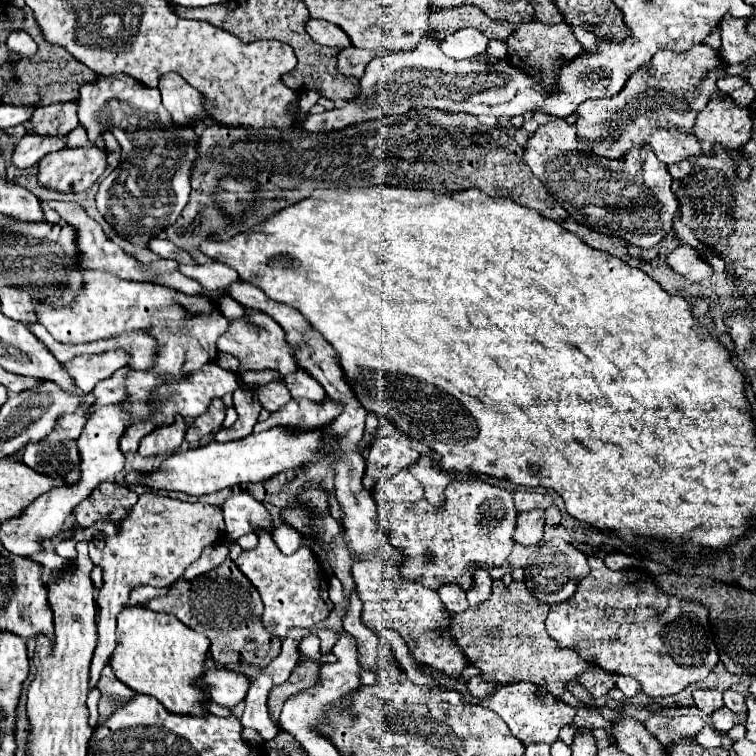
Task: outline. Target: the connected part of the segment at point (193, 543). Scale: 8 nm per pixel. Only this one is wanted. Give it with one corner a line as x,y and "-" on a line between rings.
155,492
141,494
137,504
127,512
127,518
121,522
121,526
115,526
115,522
95,522
95,526
75,532
75,542
87,540
93,564
103,570
103,584
97,594
99,642
91,662
91,688
97,688
101,670
109,664
117,646
115,620
129,602
131,592
141,586
171,586
177,578
183,576
183,570
201,556
203,548
223,542
223,534
225,520
221,506
211,506
207,502
183,502

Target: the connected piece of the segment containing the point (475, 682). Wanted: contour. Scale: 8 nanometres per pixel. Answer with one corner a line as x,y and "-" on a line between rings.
475,676
468,680
466,687
471,695
484,699
491,692
494,692
500,685
501,684
495,684
495,682
487,682
481,677

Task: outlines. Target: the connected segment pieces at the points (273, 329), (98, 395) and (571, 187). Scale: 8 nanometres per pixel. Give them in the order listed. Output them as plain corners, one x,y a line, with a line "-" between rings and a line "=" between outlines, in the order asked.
249,310
249,316
251,316
251,322
253,324
247,324
243,320
233,320
227,334
223,334
217,342
219,350
225,352
225,354
231,354
239,360
239,374
241,372
247,372
247,370
275,370
279,374
279,380
283,382
283,378
287,374
291,374
291,370
297,370
295,362
293,362
293,356
291,356
291,350
289,346
285,344
285,334
283,334
283,328
273,320
269,318
267,314
259,314
259,310
=
119,368
119,372
115,372
111,378
99,382
99,386
95,386
93,390
93,398
95,402
91,404
91,408
85,412
85,416
91,416
91,412
95,412
97,408
105,406
105,404
113,404
123,400
123,376
129,372
131,368
=
551,120
527,140
523,162
569,216
591,230
619,236
627,244
647,250
673,228
679,206
671,192
673,180
667,166
655,158
649,146
635,146
621,160
599,158
585,152
585,146
577,140
575,126
565,120

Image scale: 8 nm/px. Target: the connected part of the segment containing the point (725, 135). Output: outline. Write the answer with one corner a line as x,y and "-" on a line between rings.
713,94
713,98
709,100
709,104
699,112
699,118
695,120
693,126
693,134
697,136
697,140
703,146
703,154
711,154
711,144
719,142
725,146
725,150
739,162
739,178
747,178
751,172
750,164
747,164
743,158
739,158
739,150
741,146
745,146
751,138
751,130
753,120
748,107
737,106
730,96
721,96
721,94

